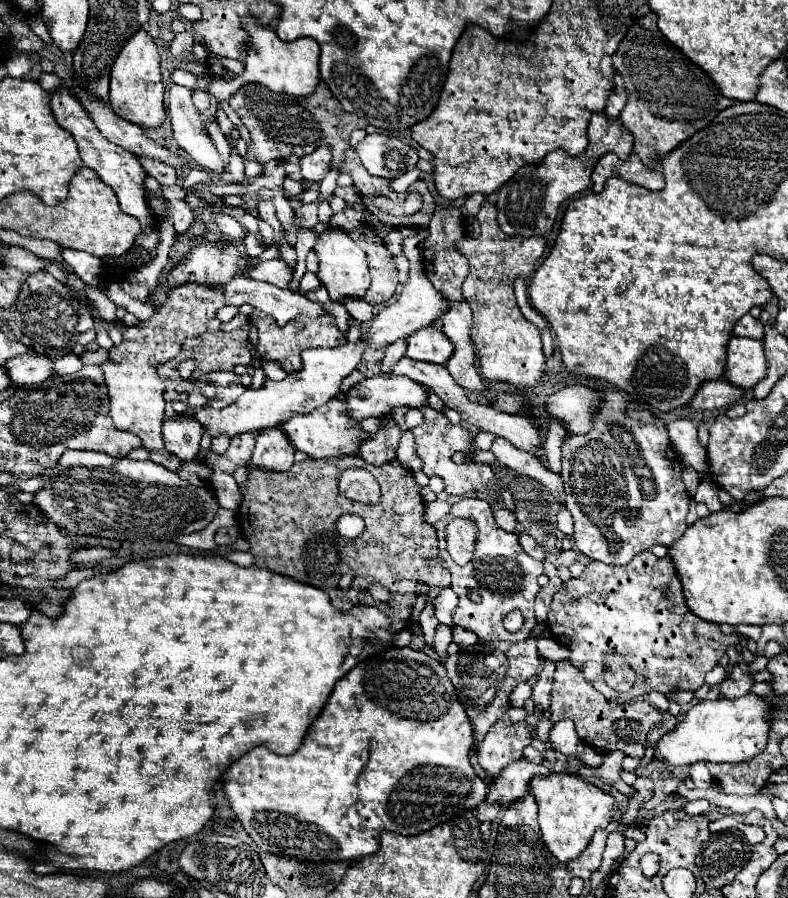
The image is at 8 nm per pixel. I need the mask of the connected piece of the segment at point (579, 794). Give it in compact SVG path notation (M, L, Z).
M550 773L548 777L536 777L530 783L532 795L538 803L538 825L546 849L560 861L568 863L576 859L590 843L594 831L606 829L618 811L616 799L594 785L578 781L576 775Z

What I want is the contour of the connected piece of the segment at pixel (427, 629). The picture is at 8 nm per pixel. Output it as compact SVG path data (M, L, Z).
M428 603L426 607L424 607L424 611L422 611L422 615L420 615L420 627L422 627L422 631L424 631L424 639L426 639L426 645L428 647L434 647L434 631L436 631L436 627L438 627L438 619L434 617L434 607L432 607L432 603Z

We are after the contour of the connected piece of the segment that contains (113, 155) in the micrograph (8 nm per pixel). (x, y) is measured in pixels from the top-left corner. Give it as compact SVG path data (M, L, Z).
M60 87L54 95L52 95L52 101L50 101L50 107L52 107L52 113L58 121L58 125L62 129L66 129L76 145L78 145L78 151L80 151L80 157L82 157L82 163L96 171L96 175L114 189L118 201L120 201L120 209L132 217L136 217L140 221L140 225L144 227L142 231L142 237L136 237L134 241L134 247L130 249L130 253L136 253L136 251L146 251L150 259L154 259L156 255L156 245L160 241L160 233L158 233L158 225L156 225L156 219L154 219L154 213L150 211L148 207L148 201L146 201L146 191L144 191L144 179L146 179L146 171L144 167L140 165L138 157L124 151L122 147L116 147L114 143L110 143L108 139L104 139L104 135L100 135L100 131L96 129L94 121L86 115L86 111L82 109L80 101L72 95L72 91L68 91L66 87Z

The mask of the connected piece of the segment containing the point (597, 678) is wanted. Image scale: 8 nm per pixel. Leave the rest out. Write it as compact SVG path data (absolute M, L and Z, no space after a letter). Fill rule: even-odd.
M642 551L626 565L606 565L600 561L590 561L580 577L566 581L564 591L554 595L550 615L554 619L550 617L546 625L552 633L556 633L556 639L572 651L570 661L582 669L586 679L608 701L616 699L616 703L630 701L650 691L660 691L660 693L696 691L698 687L704 685L704 675L720 663L728 645L738 643L736 635L722 635L716 623L706 623L688 609L672 559L668 555L660 559L652 555L650 551ZM662 591L670 591L670 597L664 597ZM606 653L622 655L624 659L628 659L628 663L636 671L636 683L628 693L618 693L606 685L604 671L602 671L602 657Z

